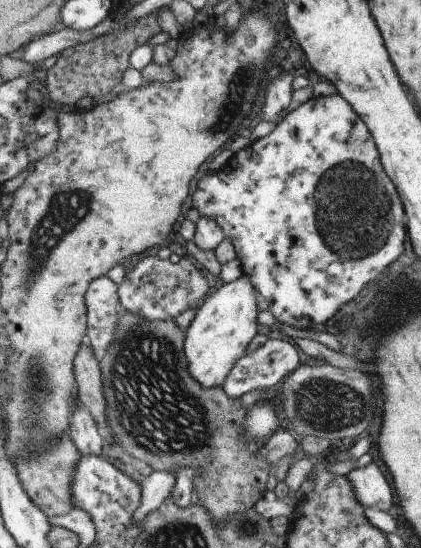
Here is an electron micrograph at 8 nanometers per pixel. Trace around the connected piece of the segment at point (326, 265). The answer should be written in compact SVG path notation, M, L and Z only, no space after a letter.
M338 95L312 98L308 103L291 111L284 121L277 124L267 136L250 142L233 154L221 170L204 175L197 183L197 189L192 195L192 205L198 211L199 217L210 217L218 221L226 237L233 243L243 272L250 275L257 293L268 302L268 310L273 317L278 322L296 330L316 331L318 323L324 325L324 321L330 319L342 303L356 297L370 279L374 279L382 269L386 269L388 263L392 263L400 255L402 243L404 243L405 213L399 195L378 161L373 137L370 137L368 129L352 111L352 107Z

